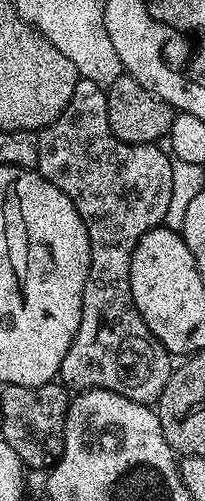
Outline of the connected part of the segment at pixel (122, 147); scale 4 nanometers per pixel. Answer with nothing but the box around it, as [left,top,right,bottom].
[36,77,175,406]

